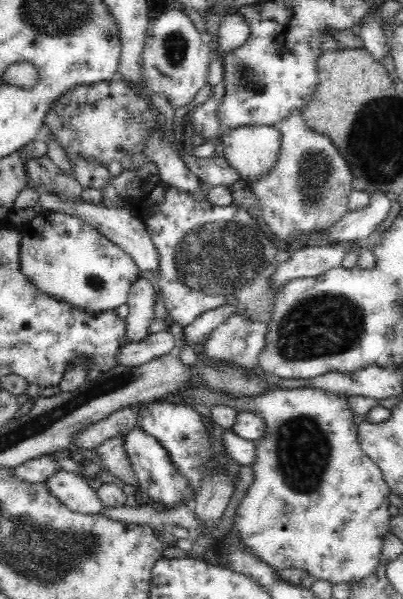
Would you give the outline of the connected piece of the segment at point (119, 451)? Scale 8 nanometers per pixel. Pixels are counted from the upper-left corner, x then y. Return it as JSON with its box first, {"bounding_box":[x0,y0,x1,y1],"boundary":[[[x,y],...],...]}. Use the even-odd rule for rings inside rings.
{"bounding_box":[96,435,138,486],"boundary":[[[117,435],[103,441],[96,451],[99,453],[105,469],[114,477],[118,477],[120,481],[128,483],[130,486],[138,485],[123,443],[124,436]]]}

